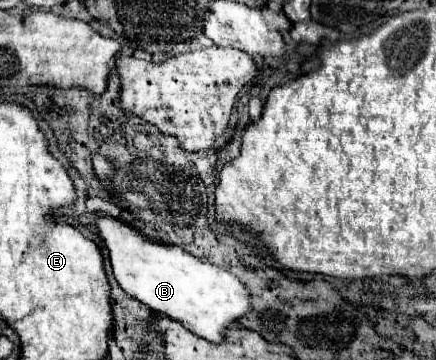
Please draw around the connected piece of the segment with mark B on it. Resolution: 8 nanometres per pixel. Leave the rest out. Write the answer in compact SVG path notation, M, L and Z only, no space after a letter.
M84 213L80 217L80 225L88 225L104 237L114 277L128 295L148 305L156 315L166 315L168 319L182 323L206 341L222 343L226 339L226 329L250 313L252 295L228 269L204 263L178 245L150 241L114 217Z

